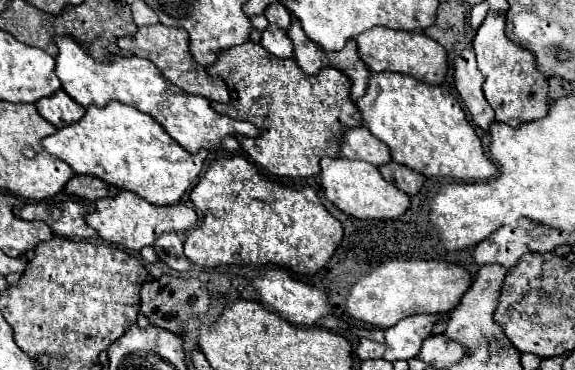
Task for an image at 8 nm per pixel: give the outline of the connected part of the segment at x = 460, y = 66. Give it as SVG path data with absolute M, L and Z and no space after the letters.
M465 47L459 55L455 55L455 63L453 63L453 77L455 77L455 87L461 95L461 99L465 101L465 107L469 109L473 121L487 131L489 125L495 119L493 109L487 105L485 97L483 97L483 73L477 67L475 61L475 53L471 47Z

